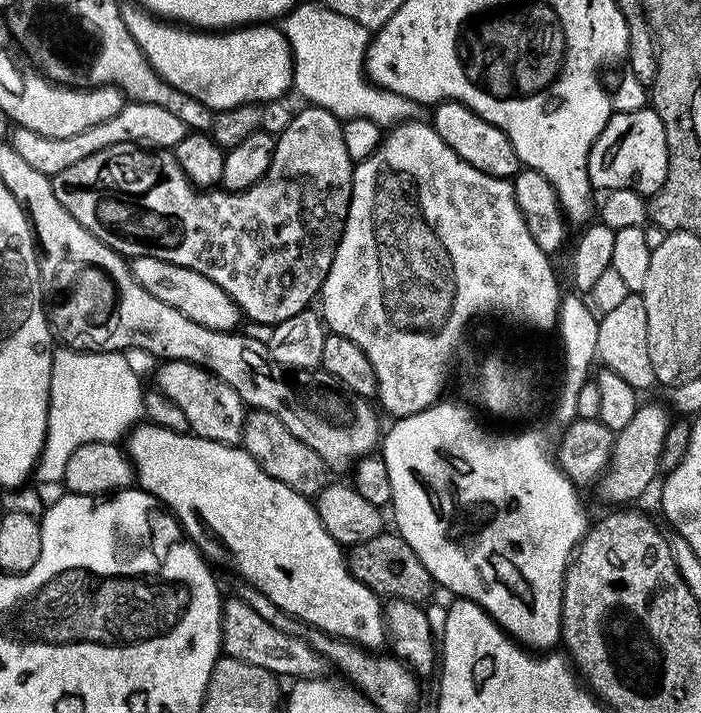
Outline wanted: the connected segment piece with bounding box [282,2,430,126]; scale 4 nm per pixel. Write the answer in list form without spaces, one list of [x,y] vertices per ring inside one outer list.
[[[300,2],[283,17],[282,31],[292,51],[295,91],[300,91],[309,105],[330,110],[330,114],[339,116],[341,121],[366,118],[381,126],[429,119],[430,112],[425,105],[379,88],[368,79],[364,59],[368,53],[370,32],[358,22],[324,7],[323,3]]]

